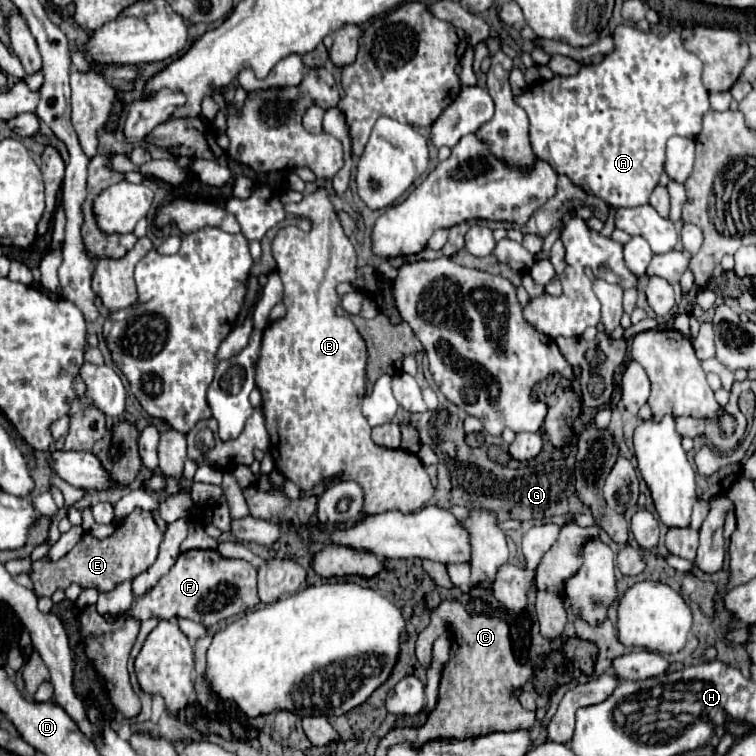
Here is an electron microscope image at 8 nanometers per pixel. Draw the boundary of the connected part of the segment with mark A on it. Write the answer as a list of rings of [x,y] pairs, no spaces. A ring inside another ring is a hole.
[[[620,25],[614,31],[616,49],[598,65],[586,65],[578,75],[554,75],[550,81],[530,85],[516,103],[530,119],[530,143],[538,159],[544,159],[556,173],[566,173],[574,185],[604,199],[612,207],[638,207],[648,203],[664,169],[666,141],[672,135],[696,137],[702,129],[702,115],[710,109],[708,91],[702,85],[702,61],[686,51],[678,33],[658,37],[636,27]]]

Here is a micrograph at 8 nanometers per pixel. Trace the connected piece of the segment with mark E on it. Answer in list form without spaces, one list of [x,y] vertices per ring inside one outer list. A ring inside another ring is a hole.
[[[134,509],[114,531],[112,537],[98,541],[90,533],[84,533],[80,541],[58,561],[42,557],[32,563],[30,579],[38,597],[50,597],[56,589],[66,589],[72,583],[86,587],[98,587],[100,591],[112,591],[118,583],[132,579],[146,571],[158,557],[158,547],[164,539],[162,529],[156,525],[150,511]]]

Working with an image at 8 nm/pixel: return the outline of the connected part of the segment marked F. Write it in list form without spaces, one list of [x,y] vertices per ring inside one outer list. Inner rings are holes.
[[[186,551],[150,591],[134,599],[126,615],[134,615],[140,621],[148,617],[172,619],[178,615],[210,627],[226,617],[248,613],[258,605],[260,597],[256,587],[256,571],[250,563],[242,559],[226,559],[218,555],[218,551]]]

